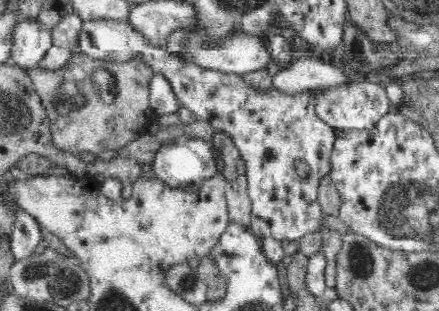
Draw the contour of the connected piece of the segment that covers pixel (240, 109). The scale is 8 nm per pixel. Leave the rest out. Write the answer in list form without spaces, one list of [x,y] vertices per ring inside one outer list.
[[[90,19],[90,21],[86,21],[84,23],[79,43],[77,47],[81,50],[83,54],[86,54],[91,59],[103,60],[108,62],[116,62],[116,63],[128,63],[128,61],[142,61],[144,66],[148,66],[150,70],[154,74],[160,74],[162,78],[166,78],[178,101],[180,101],[181,105],[184,107],[188,107],[192,112],[195,113],[197,118],[202,118],[211,123],[211,125],[215,128],[215,130],[223,131],[223,133],[228,133],[235,142],[235,145],[242,153],[242,157],[244,157],[244,161],[246,161],[246,167],[248,167],[248,171],[244,171],[244,175],[248,175],[247,181],[247,190],[248,195],[251,199],[251,223],[249,226],[249,230],[256,235],[258,238],[271,237],[282,241],[283,239],[288,239],[290,241],[298,241],[304,238],[307,234],[315,232],[320,233],[322,229],[322,223],[324,223],[324,211],[320,209],[320,206],[317,202],[317,193],[318,193],[318,185],[320,185],[320,181],[328,175],[330,171],[330,154],[332,151],[332,147],[334,145],[334,141],[336,140],[336,133],[334,133],[335,129],[329,127],[326,122],[322,121],[318,117],[318,114],[315,110],[315,93],[311,91],[300,92],[296,94],[288,94],[288,92],[284,92],[276,87],[272,87],[269,90],[256,90],[252,89],[243,79],[242,76],[237,74],[224,74],[218,71],[212,70],[204,70],[199,69],[198,67],[192,66],[190,64],[184,64],[184,62],[180,62],[180,60],[176,60],[176,58],[170,56],[170,54],[166,54],[162,47],[158,47],[150,42],[150,39],[135,29],[128,20],[118,20],[109,22],[103,19]]]

